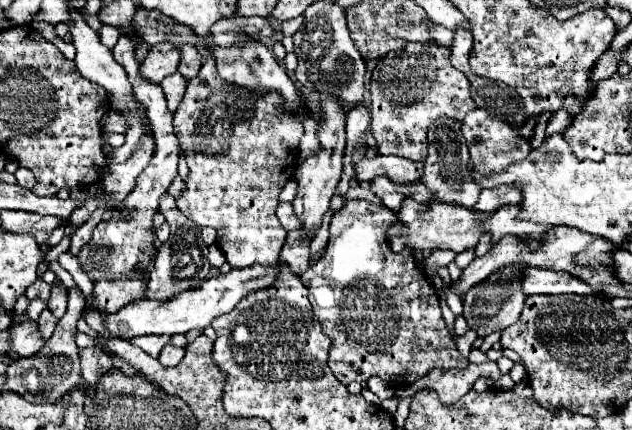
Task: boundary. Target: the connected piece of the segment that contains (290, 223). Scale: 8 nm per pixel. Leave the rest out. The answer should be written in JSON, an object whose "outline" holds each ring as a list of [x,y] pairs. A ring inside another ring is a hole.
{"outline":[[[285,202],[285,204],[279,204],[277,206],[277,218],[281,222],[281,226],[291,232],[291,230],[297,230],[297,224],[301,224],[301,220],[297,220],[295,212],[293,212],[293,206],[291,202]]]}

